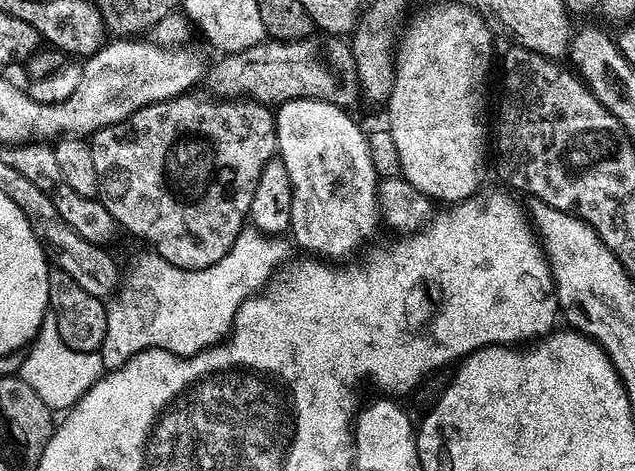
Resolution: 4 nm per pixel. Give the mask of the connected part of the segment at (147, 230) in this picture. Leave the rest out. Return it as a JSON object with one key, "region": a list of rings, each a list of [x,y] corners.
{"region":[[[184,94],[173,100],[162,100],[156,104],[145,106],[137,110],[129,118],[125,118],[116,124],[105,126],[97,130],[89,137],[89,143],[93,150],[93,163],[97,169],[97,182],[99,183],[99,194],[97,199],[113,214],[113,218],[119,223],[124,233],[132,232],[139,240],[152,244],[154,255],[165,258],[178,268],[208,268],[213,266],[233,246],[237,234],[248,223],[251,214],[251,203],[253,202],[253,190],[257,190],[257,182],[261,178],[261,170],[265,170],[267,161],[276,155],[277,145],[275,143],[275,112],[266,104],[259,104],[255,100],[225,100],[206,98],[197,100],[193,94]]]}

